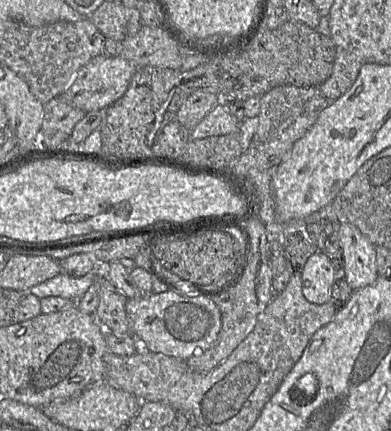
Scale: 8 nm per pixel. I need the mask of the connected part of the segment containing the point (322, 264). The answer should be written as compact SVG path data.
M317 251L307 260L302 272L302 292L314 304L330 302L335 268L323 251Z

